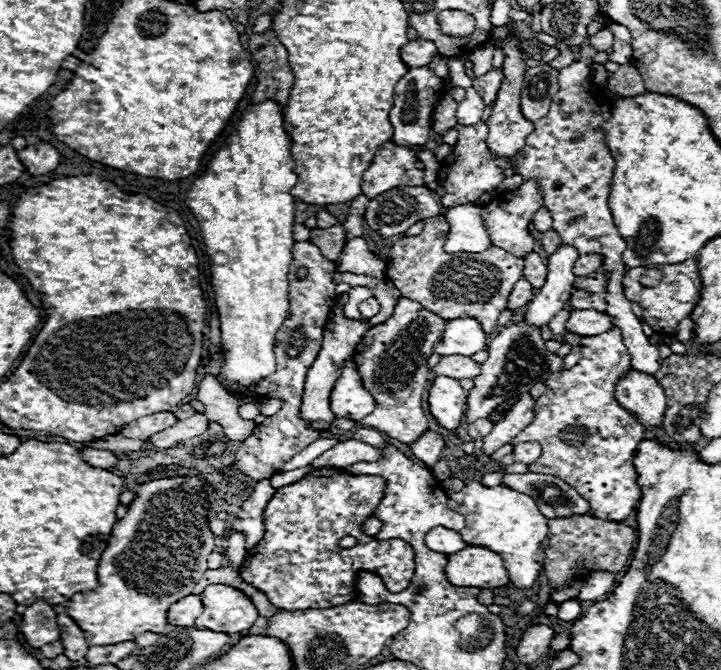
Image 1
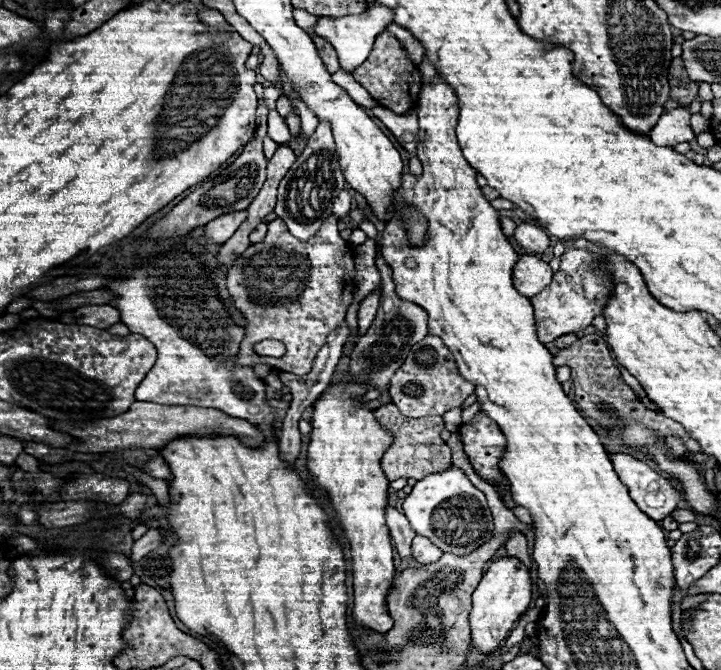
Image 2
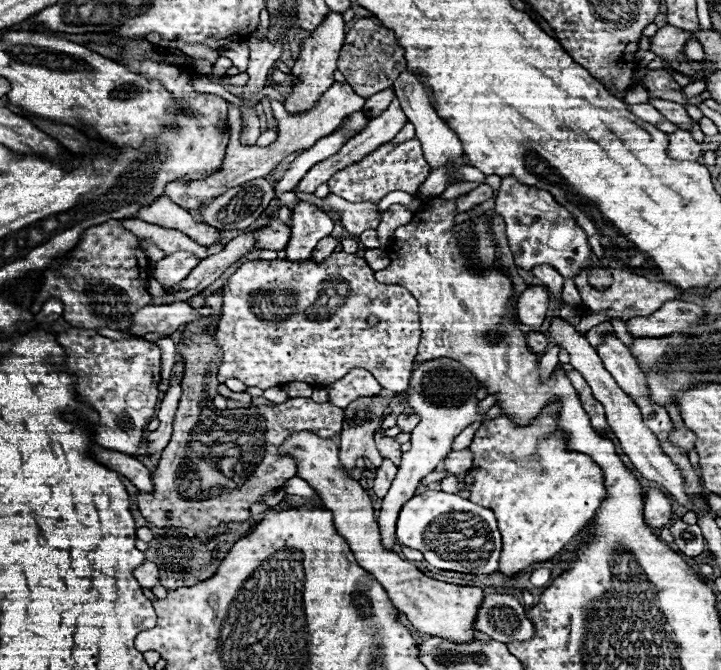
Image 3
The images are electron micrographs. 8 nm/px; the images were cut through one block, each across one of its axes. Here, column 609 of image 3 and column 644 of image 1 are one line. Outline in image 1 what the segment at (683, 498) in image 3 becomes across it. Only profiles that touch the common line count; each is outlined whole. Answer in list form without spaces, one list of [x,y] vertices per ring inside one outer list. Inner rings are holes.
[[[630,368],[616,386],[616,400],[632,410],[644,426],[660,426],[666,410],[666,396],[662,386],[650,374],[640,374]]]

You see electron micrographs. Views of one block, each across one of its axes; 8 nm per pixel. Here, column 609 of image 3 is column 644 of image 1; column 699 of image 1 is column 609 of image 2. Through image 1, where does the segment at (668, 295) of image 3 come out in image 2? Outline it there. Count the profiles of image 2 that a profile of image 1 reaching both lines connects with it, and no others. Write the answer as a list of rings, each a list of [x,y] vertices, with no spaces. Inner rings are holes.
[[[570,248],[560,256],[560,260],[560,270],[554,274],[552,282],[548,284],[548,290],[542,290],[540,294],[536,294],[536,298],[530,298],[536,316],[536,332],[540,342],[544,344],[564,334],[582,332],[592,326],[592,320],[604,314],[604,308],[614,290],[614,280],[602,268],[604,258],[600,254]]]

